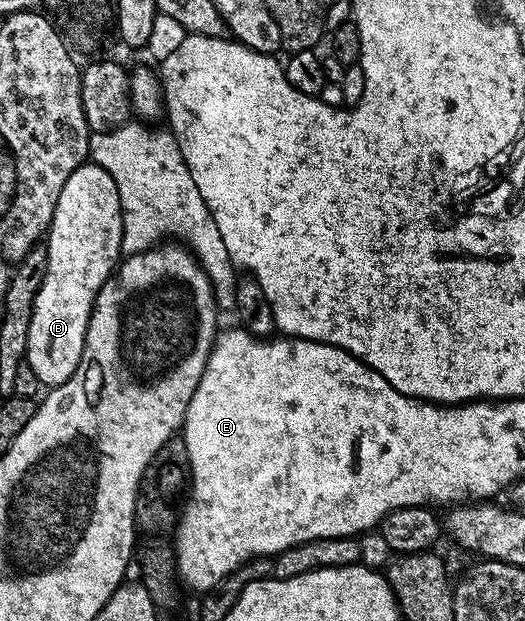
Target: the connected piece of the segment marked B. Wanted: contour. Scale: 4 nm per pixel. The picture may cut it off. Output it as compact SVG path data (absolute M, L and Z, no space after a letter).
M85 163L77 167L73 175L69 175L69 179L65 179L65 187L61 187L51 228L45 238L45 279L41 279L41 291L37 291L37 299L33 303L33 320L29 323L29 347L25 359L29 367L33 367L40 386L54 387L65 383L81 363L81 351L85 347L91 309L95 306L101 287L111 278L121 260L122 217L123 209L118 197L117 183L105 168L94 163Z

